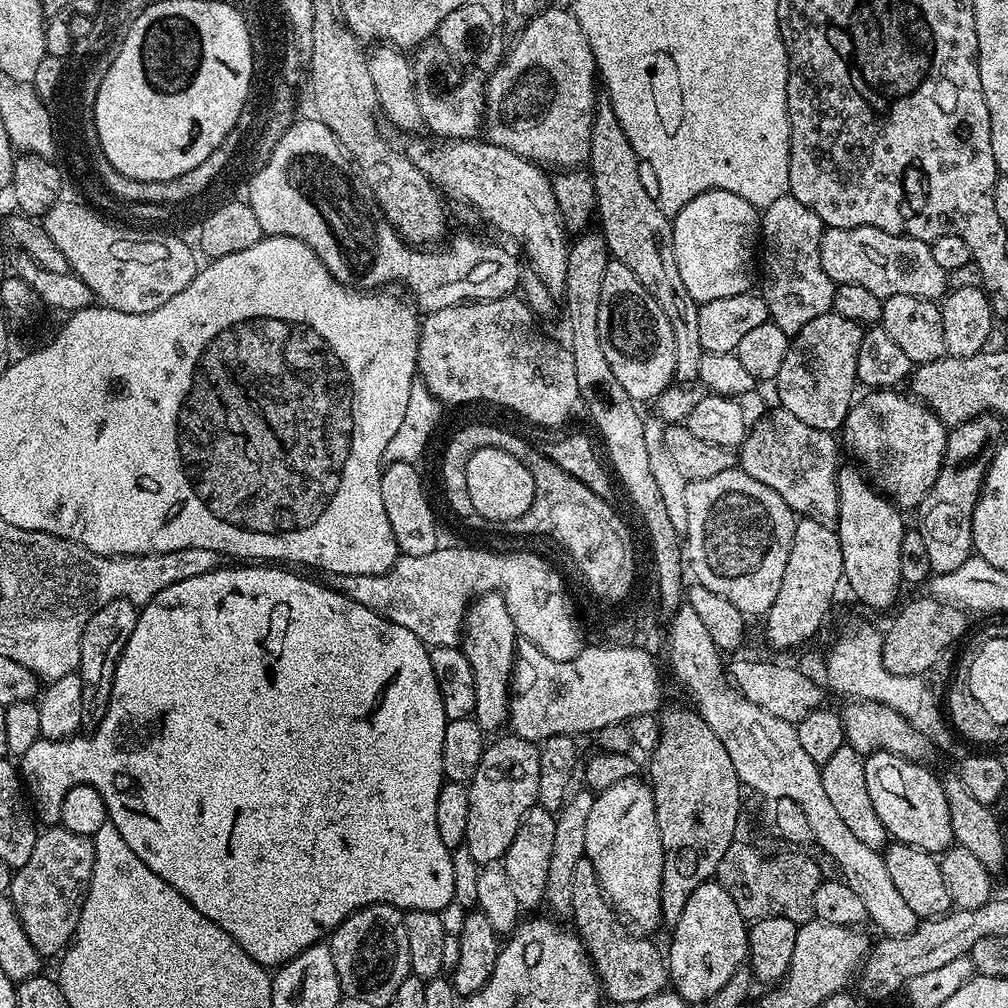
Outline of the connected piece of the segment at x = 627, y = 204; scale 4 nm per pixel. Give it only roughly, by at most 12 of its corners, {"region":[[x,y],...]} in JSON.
{"region":[[597,99],[587,167],[611,259],[674,330],[675,383],[697,383],[700,305],[669,213],[614,106]]}

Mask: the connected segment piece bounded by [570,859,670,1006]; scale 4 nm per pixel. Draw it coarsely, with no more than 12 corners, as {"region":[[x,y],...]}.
{"region":[[588,859],[571,923],[616,1006],[669,987],[668,961],[625,927]]}

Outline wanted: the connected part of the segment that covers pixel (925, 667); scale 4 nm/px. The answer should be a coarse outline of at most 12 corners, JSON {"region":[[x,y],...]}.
{"region":[[932,595],[883,629],[890,674],[924,676],[969,631],[969,613]]}

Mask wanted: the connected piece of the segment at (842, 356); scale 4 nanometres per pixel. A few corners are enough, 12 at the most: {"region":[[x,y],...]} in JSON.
{"region":[[833,311],[789,339],[779,407],[839,433],[865,329]]}

